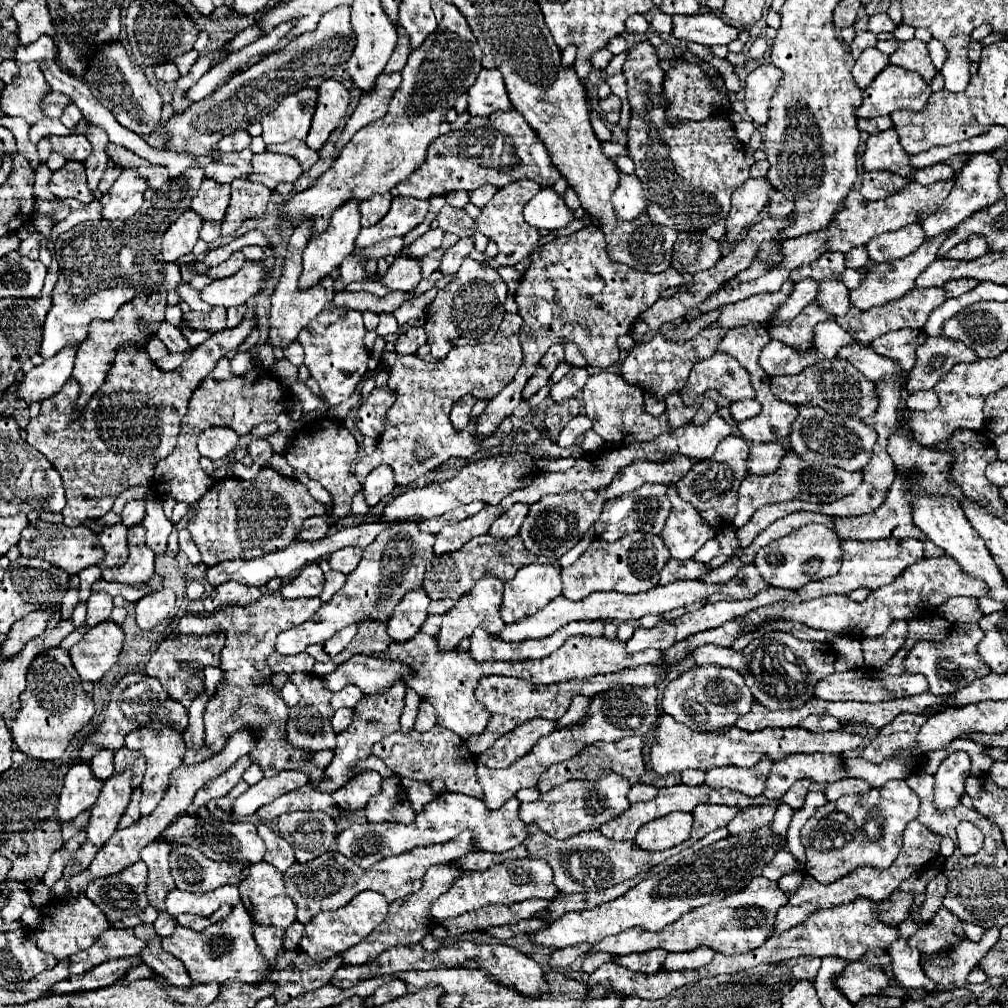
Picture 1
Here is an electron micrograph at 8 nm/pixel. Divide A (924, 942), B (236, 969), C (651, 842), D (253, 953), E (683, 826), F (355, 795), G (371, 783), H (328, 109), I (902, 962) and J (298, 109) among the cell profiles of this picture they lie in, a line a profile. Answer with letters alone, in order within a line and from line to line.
A
B D
C E
F G
H
I
J

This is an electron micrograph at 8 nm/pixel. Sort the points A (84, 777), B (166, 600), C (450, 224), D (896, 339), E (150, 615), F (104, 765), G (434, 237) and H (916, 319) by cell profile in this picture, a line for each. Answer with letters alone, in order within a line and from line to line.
A
B E
C
D
F
G
H

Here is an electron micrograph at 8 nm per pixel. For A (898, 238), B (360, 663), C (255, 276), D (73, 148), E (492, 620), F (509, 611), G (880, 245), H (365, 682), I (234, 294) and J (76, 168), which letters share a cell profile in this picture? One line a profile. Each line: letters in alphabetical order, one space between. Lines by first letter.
A G
B H
C I
D
E
F
J

